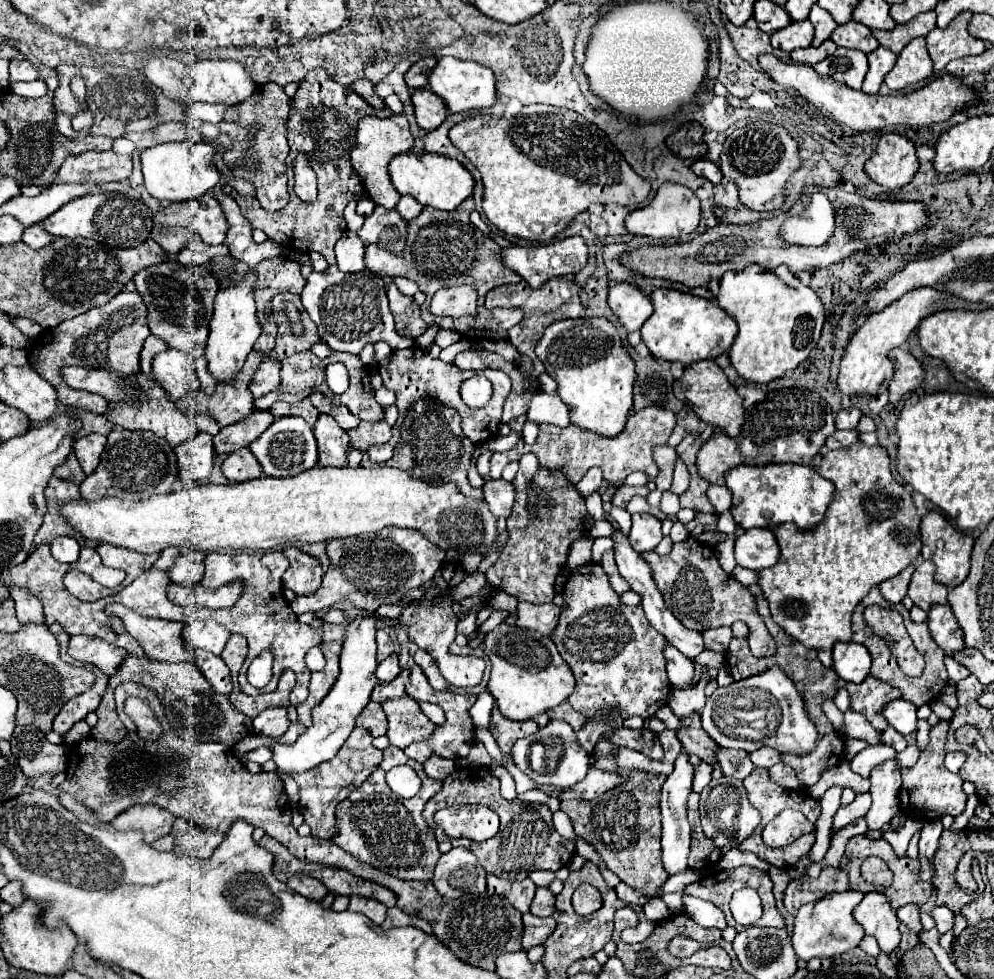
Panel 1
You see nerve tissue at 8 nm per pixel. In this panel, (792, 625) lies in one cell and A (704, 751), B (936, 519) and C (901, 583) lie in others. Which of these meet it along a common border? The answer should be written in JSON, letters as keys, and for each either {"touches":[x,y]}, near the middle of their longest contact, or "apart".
{"A":"apart","B":{"touches":[919,536]},"C":{"touches":[895,575]}}

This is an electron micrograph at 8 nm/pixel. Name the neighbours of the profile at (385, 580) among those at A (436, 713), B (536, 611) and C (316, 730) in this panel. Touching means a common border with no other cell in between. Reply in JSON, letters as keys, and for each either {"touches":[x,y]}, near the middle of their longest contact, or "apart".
{"A":"apart","B":"apart","C":{"touches":[379,606]}}

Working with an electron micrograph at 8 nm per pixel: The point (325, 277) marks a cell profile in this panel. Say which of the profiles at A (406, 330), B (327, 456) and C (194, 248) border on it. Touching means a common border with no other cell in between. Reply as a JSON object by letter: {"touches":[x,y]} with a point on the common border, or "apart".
{"A":{"touches":[393,318]},"B":"apart","C":"apart"}

